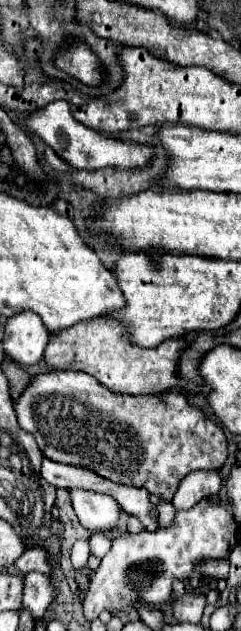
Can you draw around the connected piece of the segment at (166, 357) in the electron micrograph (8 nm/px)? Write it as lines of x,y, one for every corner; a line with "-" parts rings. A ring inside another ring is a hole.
95,318
95,320
85,320
83,324
75,324
75,328
69,328
67,332
63,332
63,336
51,336
51,344
47,346
45,352
45,362
51,370
81,370
87,372
91,376
95,376
101,384
105,384
107,388
111,388
113,392
121,392
121,394
161,394
169,388
183,388
187,392
197,392
207,396
211,392
211,388
207,388
207,384
193,384
187,380
181,380
177,376
179,372
179,356
181,352
187,348
185,340
167,340
163,344
159,344
159,348
141,348
137,344
131,344
129,334
127,334
127,324
119,322
119,320
109,320
109,318

